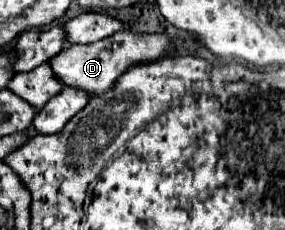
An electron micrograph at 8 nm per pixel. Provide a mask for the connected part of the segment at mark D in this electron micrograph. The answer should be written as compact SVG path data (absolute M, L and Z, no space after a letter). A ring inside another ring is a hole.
M117 31L115 35L101 39L99 43L69 45L63 51L59 51L59 55L49 59L49 65L51 65L55 79L63 81L63 85L79 87L79 89L93 91L99 95L99 93L109 91L113 87L115 79L119 75L123 75L127 71L127 67L131 67L133 63L137 63L141 59L157 59L159 55L163 55L167 51L167 47L169 47L167 35L135 35L135 33L127 33L127 31Z

